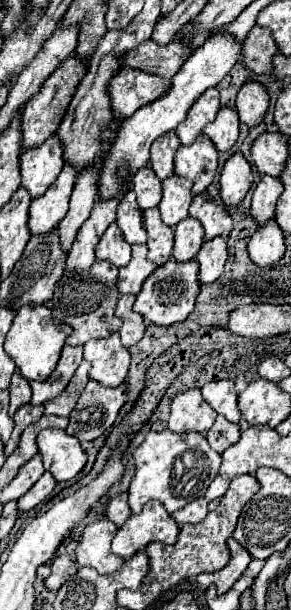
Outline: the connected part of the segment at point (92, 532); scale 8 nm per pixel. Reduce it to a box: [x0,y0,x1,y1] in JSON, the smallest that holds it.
[76,518,124,574]

